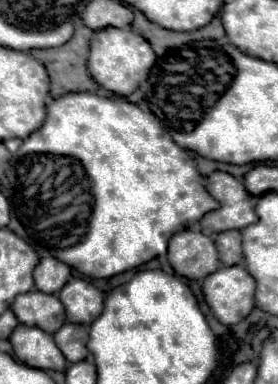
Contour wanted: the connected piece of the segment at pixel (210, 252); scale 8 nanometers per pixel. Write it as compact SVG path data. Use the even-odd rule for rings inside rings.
M183 230L169 240L169 264L189 280L205 278L219 268L219 256L213 240L201 232Z

